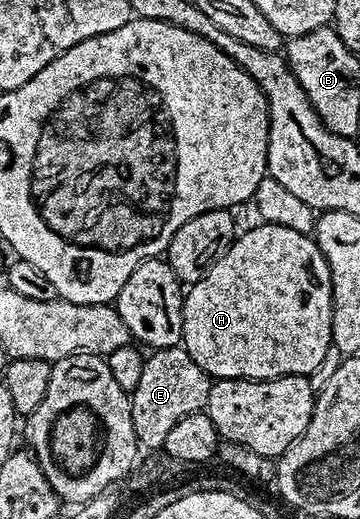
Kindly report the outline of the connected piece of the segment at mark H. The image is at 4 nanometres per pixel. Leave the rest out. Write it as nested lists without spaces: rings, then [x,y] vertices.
[[[259,224],[253,230],[239,235],[236,241],[228,247],[218,261],[209,268],[202,280],[191,283],[184,300],[184,349],[190,352],[194,364],[202,368],[213,379],[218,378],[281,378],[287,374],[312,374],[318,364],[322,364],[322,356],[326,356],[332,349],[332,273],[316,247],[315,237],[294,231],[292,228],[277,225]]]

